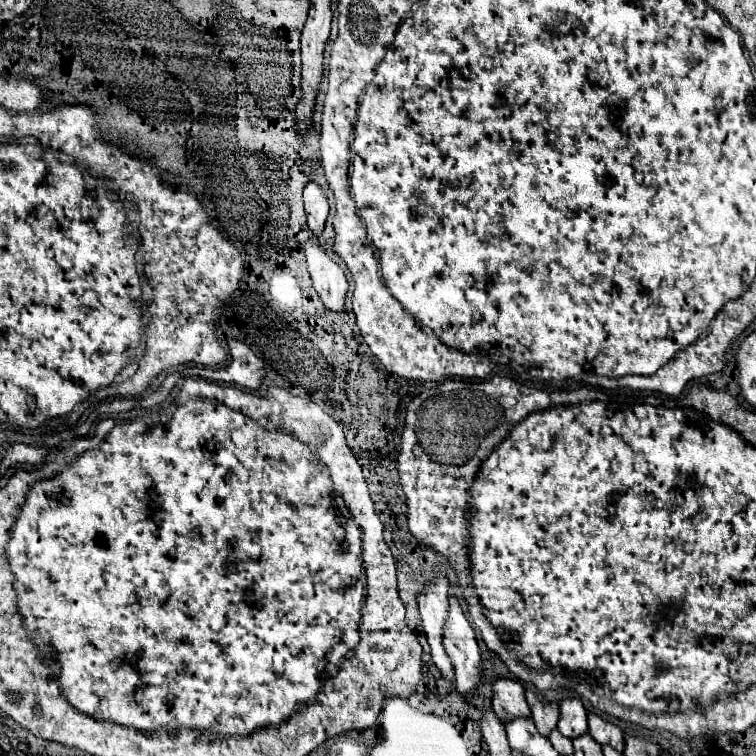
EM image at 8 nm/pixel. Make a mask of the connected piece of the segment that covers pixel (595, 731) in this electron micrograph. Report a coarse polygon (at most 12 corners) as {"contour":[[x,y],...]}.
{"contour":[[588,715],[590,735],[600,745],[624,751],[624,733],[598,715]]}

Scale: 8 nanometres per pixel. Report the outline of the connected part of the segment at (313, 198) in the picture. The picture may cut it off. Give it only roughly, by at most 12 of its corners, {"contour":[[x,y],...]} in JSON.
{"contour":[[316,183],[304,189],[308,227],[318,237],[328,217],[324,189]]}

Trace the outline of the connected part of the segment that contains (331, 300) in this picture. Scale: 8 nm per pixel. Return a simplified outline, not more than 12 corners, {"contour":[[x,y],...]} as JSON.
{"contour":[[314,241],[306,245],[314,289],[326,309],[342,311],[344,271]]}

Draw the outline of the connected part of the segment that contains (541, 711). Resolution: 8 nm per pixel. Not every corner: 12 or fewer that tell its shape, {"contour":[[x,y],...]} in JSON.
{"contour":[[526,691],[532,721],[548,737],[556,729],[560,709]]}

